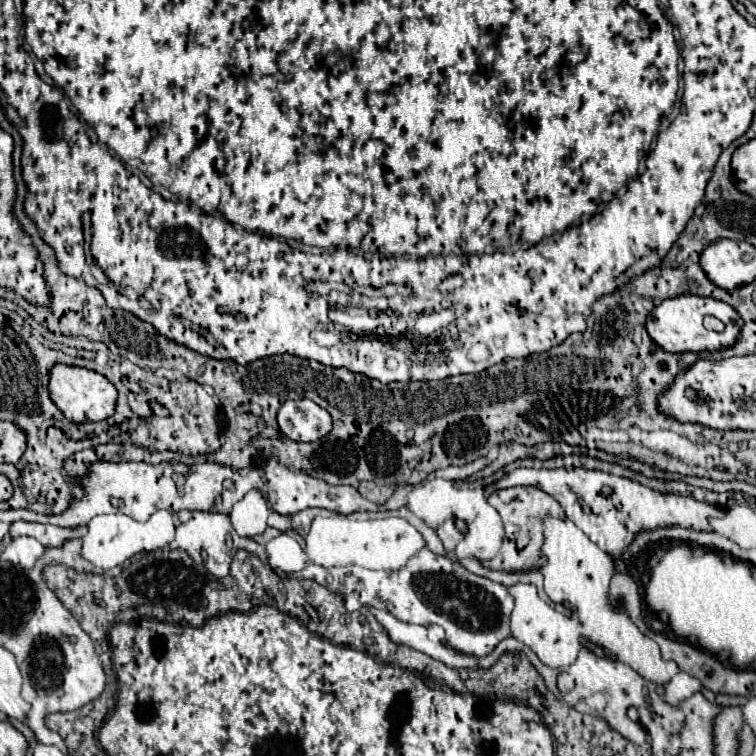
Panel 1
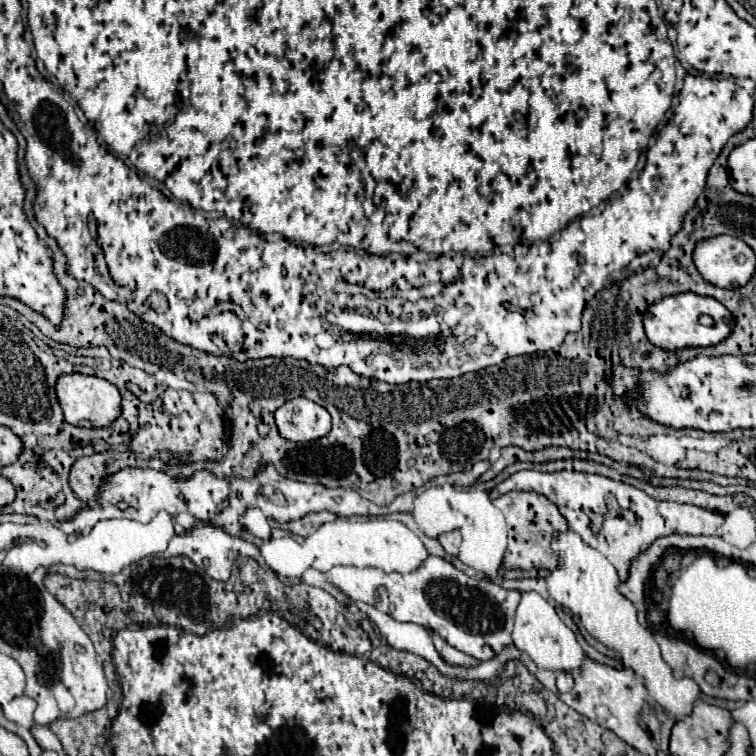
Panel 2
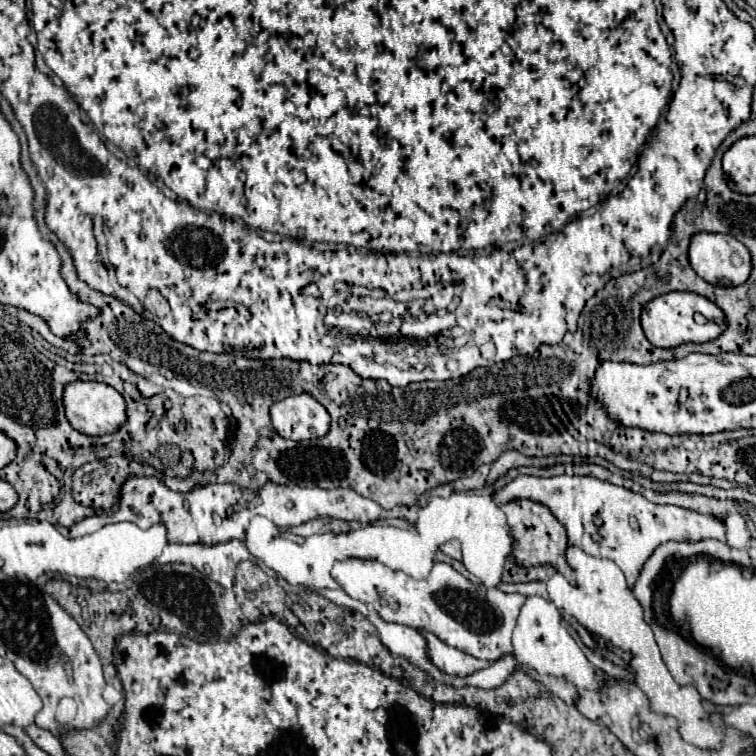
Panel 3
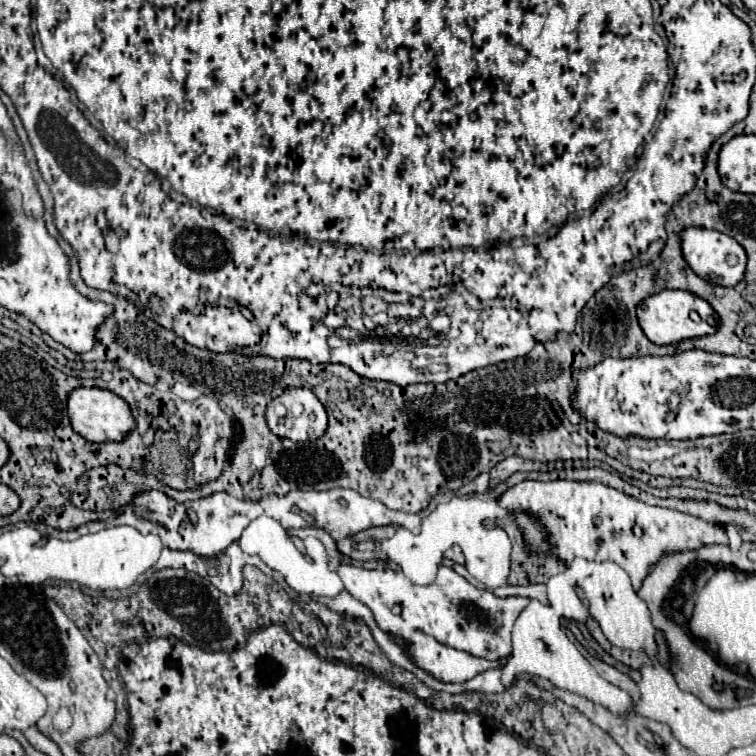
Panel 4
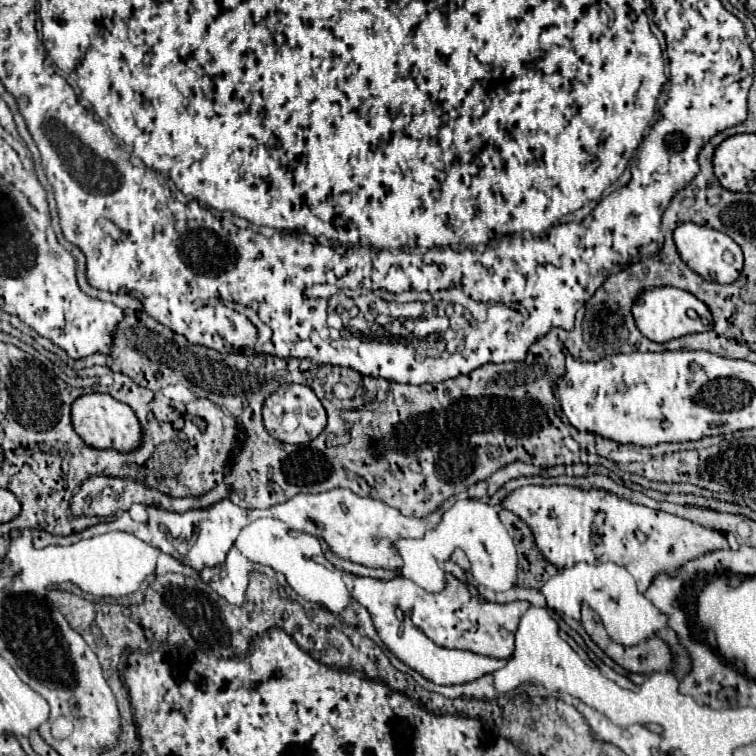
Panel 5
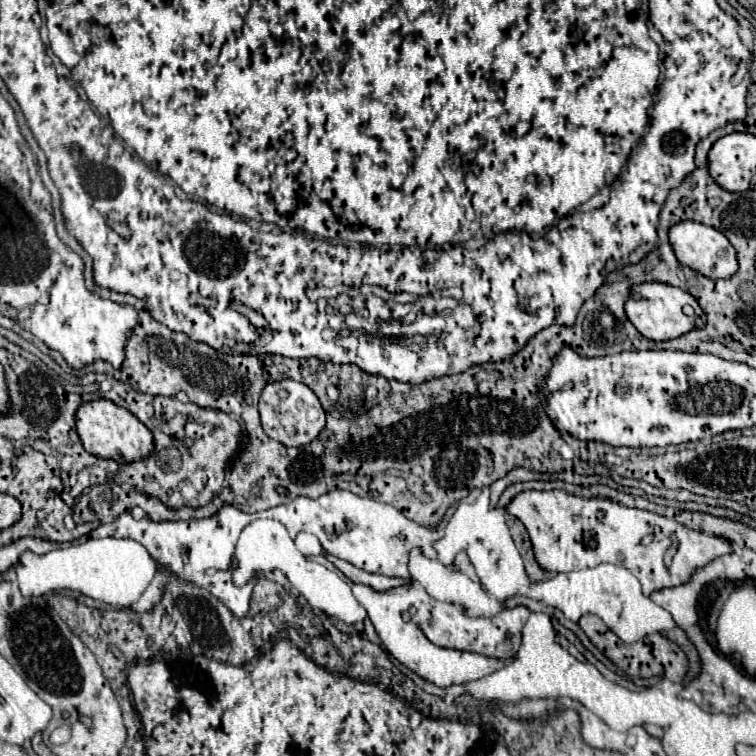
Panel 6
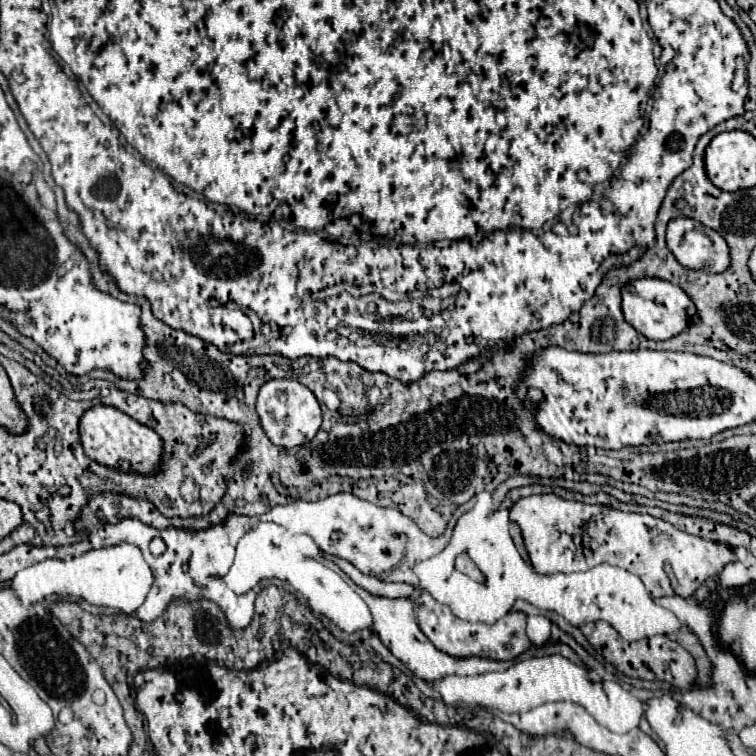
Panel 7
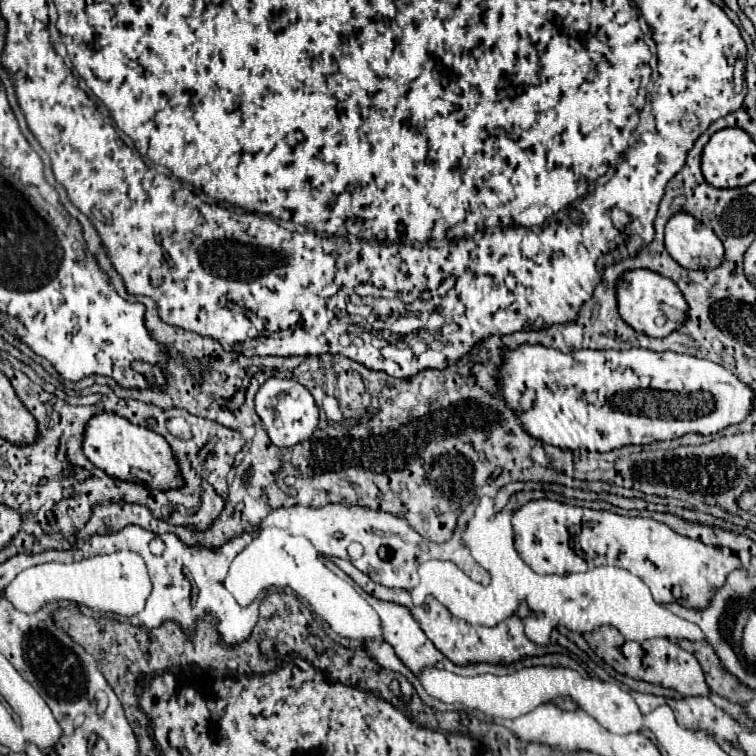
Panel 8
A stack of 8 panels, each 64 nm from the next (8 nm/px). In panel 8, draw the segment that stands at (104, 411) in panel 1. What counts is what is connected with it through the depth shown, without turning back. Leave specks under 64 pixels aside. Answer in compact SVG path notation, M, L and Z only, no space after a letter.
M114 412L94 414L84 428L84 454L108 476L130 482L144 482L152 488L178 488L182 484L170 444L150 428L132 424Z

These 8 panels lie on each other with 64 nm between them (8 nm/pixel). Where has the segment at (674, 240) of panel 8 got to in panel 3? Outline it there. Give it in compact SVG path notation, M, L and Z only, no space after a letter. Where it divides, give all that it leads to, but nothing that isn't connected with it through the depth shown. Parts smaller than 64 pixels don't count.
M700 232L700 234L692 236L688 258L690 258L694 272L714 286L740 286L748 280L748 276L752 272L752 256L750 256L748 248L740 240L736 240L734 236L728 236L728 234Z

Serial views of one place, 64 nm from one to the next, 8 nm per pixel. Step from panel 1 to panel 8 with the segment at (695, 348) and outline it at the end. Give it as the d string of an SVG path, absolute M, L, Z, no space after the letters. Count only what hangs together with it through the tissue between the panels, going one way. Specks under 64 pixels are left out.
M632 270L632 272L626 272L618 280L618 308L620 308L620 316L636 332L642 332L642 334L654 336L654 338L664 338L664 336L672 334L674 330L678 330L682 326L680 322L670 320L664 314L662 304L666 304L666 306L670 306L674 310L680 310L682 314L688 314L688 302L684 298L684 294L680 292L680 288L670 278L664 278L664 276L660 276L656 272L650 272L650 270Z

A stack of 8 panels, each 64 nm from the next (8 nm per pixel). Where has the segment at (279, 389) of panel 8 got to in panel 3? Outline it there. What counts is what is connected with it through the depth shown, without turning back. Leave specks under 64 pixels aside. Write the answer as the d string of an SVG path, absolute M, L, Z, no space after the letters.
M308 394L288 396L270 408L272 426L282 438L308 440L322 438L330 430L330 414L326 408Z

